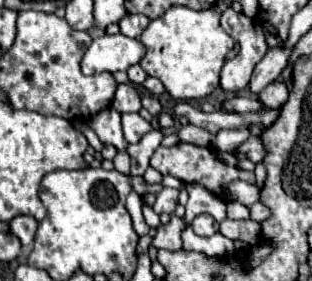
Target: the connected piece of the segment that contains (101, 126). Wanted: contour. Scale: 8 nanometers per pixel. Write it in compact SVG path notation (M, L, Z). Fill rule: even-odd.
M104 109L100 113L96 113L88 125L96 131L96 135L100 137L102 143L112 143L116 149L126 149L126 139L122 135L122 127L120 127L120 113L116 109Z

